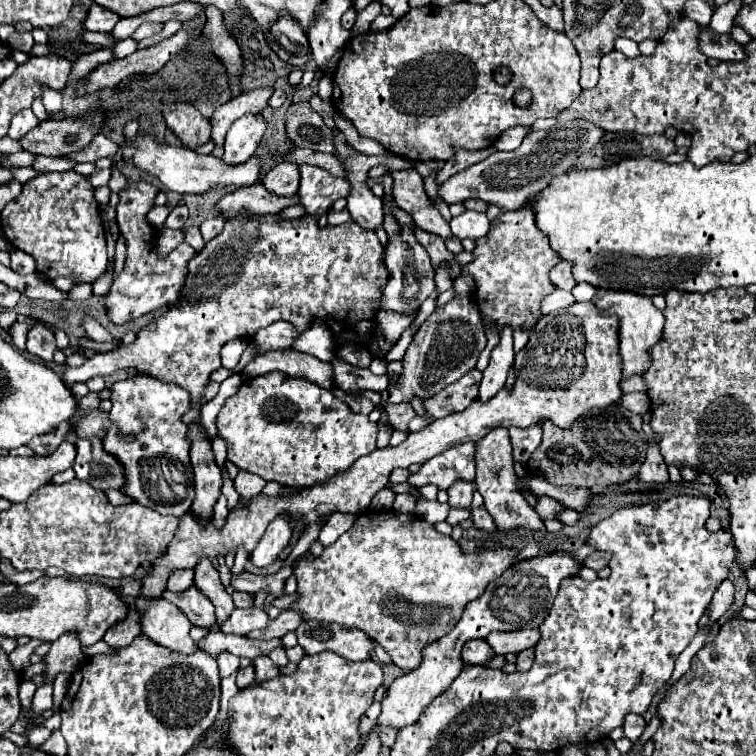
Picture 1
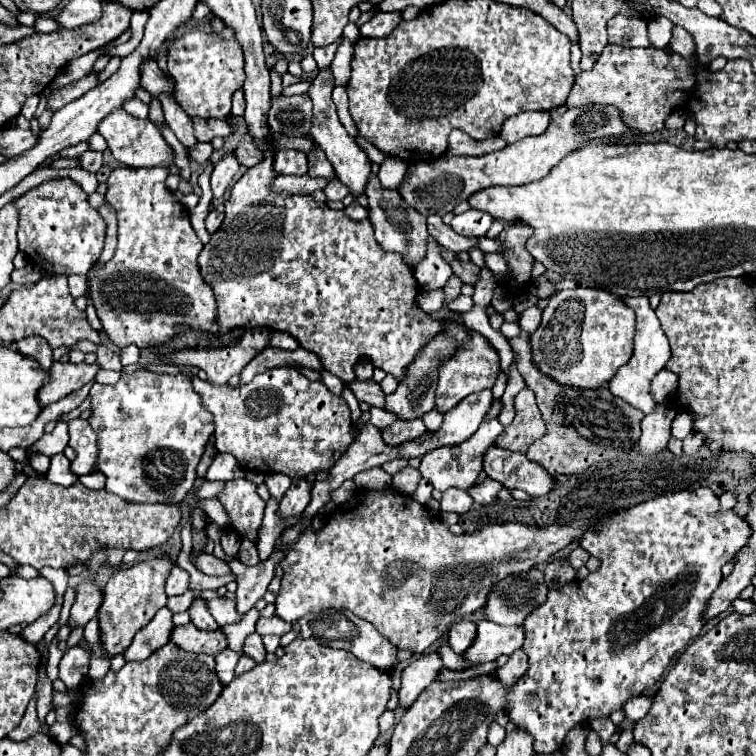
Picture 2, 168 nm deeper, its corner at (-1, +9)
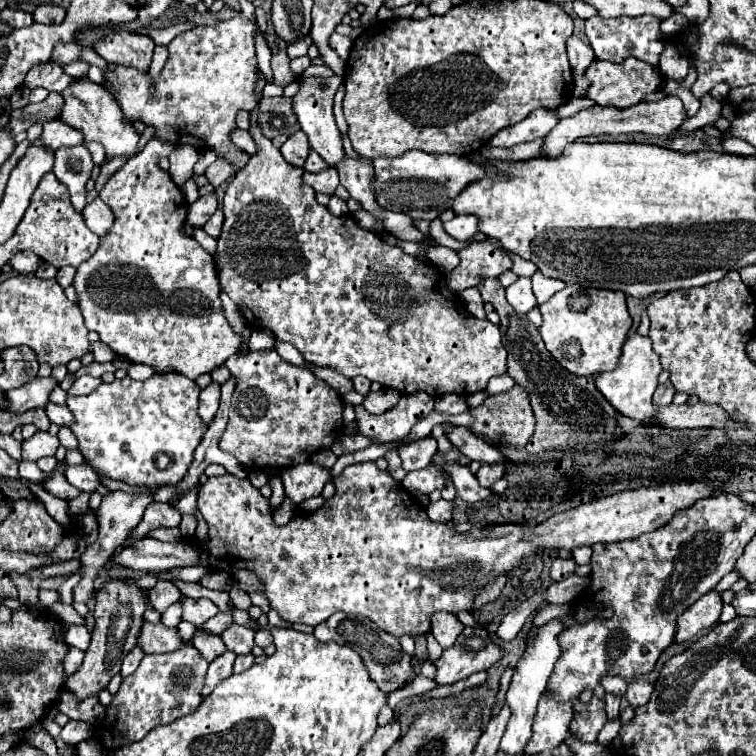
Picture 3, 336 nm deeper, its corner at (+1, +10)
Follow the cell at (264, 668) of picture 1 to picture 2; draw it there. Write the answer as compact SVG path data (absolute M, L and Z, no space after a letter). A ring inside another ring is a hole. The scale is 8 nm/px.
M251 633L247 639L245 639L245 645L243 645L243 651L245 655L253 657L257 663L263 663L265 661L265 647L263 647L263 641L261 641L261 635L259 633Z

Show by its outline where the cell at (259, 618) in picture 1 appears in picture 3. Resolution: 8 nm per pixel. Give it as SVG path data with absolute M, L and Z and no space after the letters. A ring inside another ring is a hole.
M183 598L181 604L183 604L181 620L187 620L195 626L199 626L201 622L207 622L209 618L213 618L219 612L219 608L209 598L197 598L197 600Z

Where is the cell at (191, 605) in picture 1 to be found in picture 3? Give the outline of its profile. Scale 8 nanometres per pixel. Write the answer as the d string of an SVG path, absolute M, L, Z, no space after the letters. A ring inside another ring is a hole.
M195 632L191 644L201 652L201 656L203 656L207 662L213 662L217 656L221 656L221 654L227 650L225 644L221 642L221 636L215 636L215 634Z

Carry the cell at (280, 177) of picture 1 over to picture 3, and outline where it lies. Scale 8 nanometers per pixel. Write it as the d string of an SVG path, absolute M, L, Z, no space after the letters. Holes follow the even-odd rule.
M299 130L293 136L287 138L287 142L281 146L281 154L287 162L291 162L293 166L301 168L309 156L309 142L307 136Z

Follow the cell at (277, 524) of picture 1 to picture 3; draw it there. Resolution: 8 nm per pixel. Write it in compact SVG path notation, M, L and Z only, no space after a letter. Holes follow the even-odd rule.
M305 462L305 464L297 464L297 466L283 470L281 478L283 478L287 498L299 504L307 498L321 494L323 486L331 480L331 468L323 468L319 464Z

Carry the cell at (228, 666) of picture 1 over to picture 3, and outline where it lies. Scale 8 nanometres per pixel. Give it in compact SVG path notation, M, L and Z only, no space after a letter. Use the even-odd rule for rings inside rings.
M225 652L221 658L217 658L215 662L209 664L209 670L207 670L207 676L205 676L205 686L201 690L201 696L209 696L213 692L213 688L229 678L233 674L233 662L235 662L235 654L233 652Z

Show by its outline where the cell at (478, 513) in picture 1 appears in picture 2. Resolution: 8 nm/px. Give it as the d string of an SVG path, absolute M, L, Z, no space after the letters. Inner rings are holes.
M485 479L483 483L471 487L471 489L469 489L469 495L473 497L473 501L475 501L477 505L487 507L487 505L491 505L491 503L497 499L497 493L499 493L501 489L503 489L501 483L495 483L493 479Z

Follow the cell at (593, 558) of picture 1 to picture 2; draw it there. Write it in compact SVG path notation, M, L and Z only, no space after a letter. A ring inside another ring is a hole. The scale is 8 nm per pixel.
M577 547L575 551L571 551L571 555L569 555L569 559L571 559L571 565L575 567L575 569L579 569L579 567L583 567L587 561L589 561L589 551L585 551L583 547Z

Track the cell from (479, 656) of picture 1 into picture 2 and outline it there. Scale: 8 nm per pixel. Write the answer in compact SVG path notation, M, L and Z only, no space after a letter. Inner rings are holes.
M459 621L449 629L449 645L455 653L465 653L477 637L477 627L471 621Z

